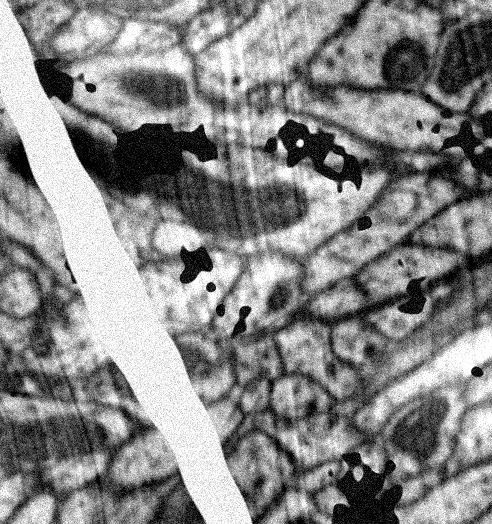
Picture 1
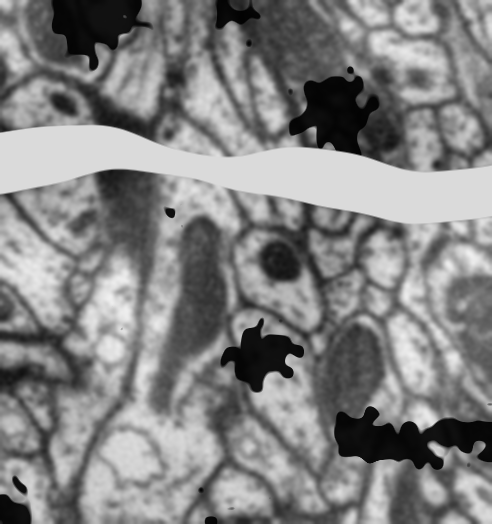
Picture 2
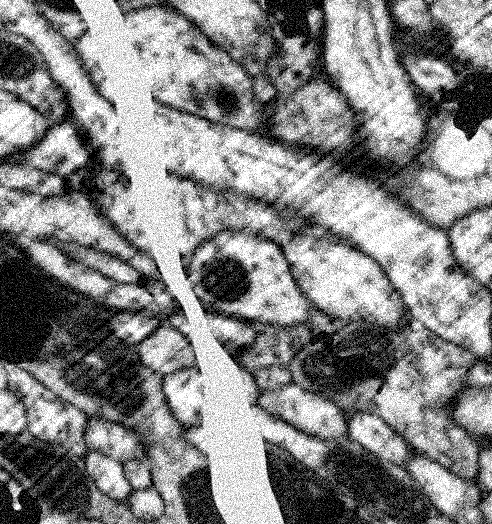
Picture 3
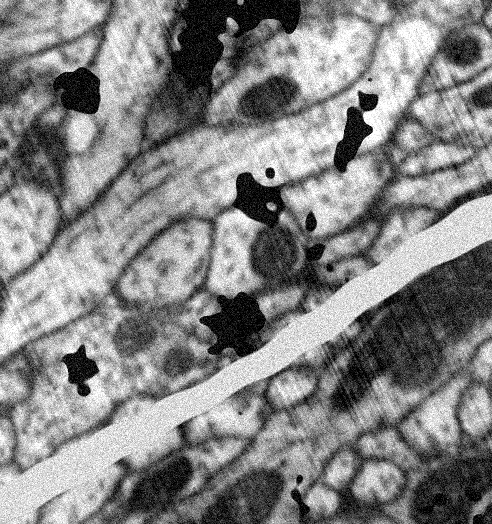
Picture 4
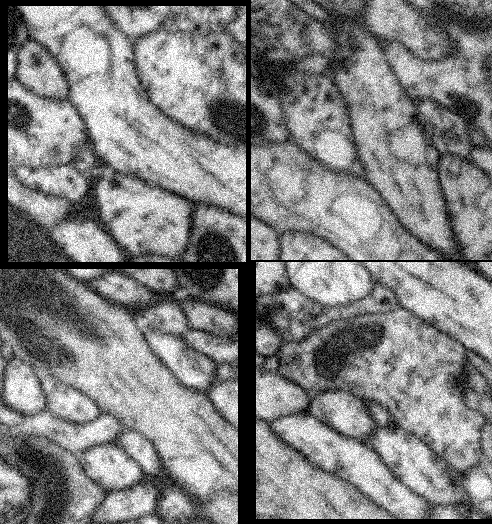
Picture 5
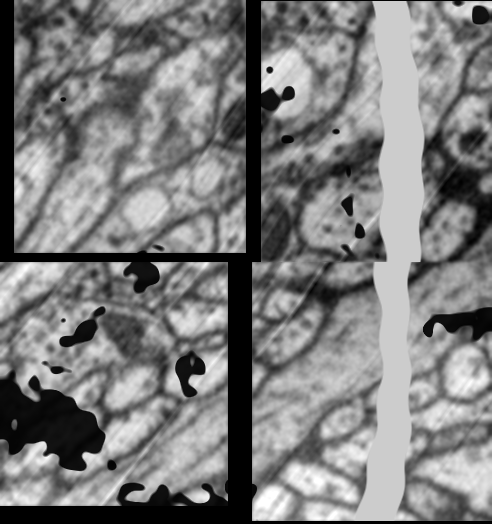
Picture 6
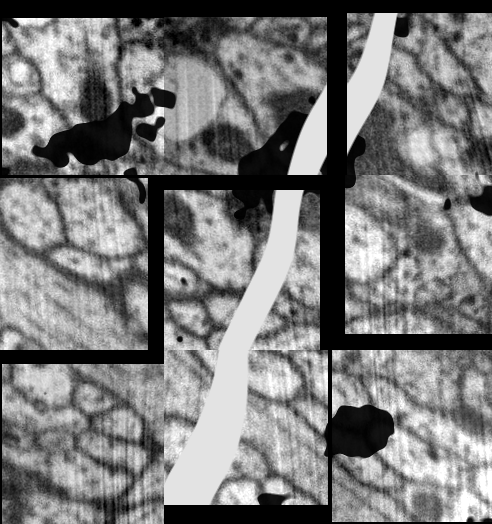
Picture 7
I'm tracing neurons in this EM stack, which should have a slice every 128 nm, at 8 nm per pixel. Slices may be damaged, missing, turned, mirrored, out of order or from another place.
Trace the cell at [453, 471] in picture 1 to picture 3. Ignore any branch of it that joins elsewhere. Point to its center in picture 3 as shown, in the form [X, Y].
[5, 415]

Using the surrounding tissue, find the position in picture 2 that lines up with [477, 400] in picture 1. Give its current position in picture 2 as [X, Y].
[399, 19]

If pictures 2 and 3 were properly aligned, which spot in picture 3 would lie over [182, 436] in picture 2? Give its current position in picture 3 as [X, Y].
[428, 196]

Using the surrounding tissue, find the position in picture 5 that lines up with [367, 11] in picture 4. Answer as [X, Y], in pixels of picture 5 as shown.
[128, 22]

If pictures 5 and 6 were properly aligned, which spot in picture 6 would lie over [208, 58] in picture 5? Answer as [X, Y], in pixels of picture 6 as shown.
[291, 53]

